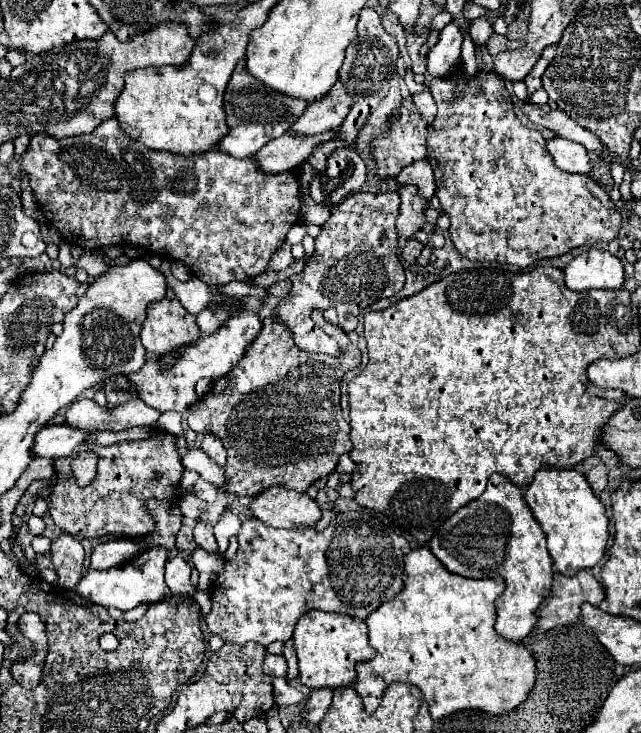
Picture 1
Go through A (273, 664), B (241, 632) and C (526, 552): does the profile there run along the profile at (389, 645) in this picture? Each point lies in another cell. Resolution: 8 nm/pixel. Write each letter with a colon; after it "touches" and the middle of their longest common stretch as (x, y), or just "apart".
A: apart
B: touches (401, 588)
C: touches (477, 578)

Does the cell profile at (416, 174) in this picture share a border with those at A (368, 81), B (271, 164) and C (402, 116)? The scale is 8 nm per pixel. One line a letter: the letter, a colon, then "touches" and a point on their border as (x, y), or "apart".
A: apart
B: apart
C: touches (409, 164)

